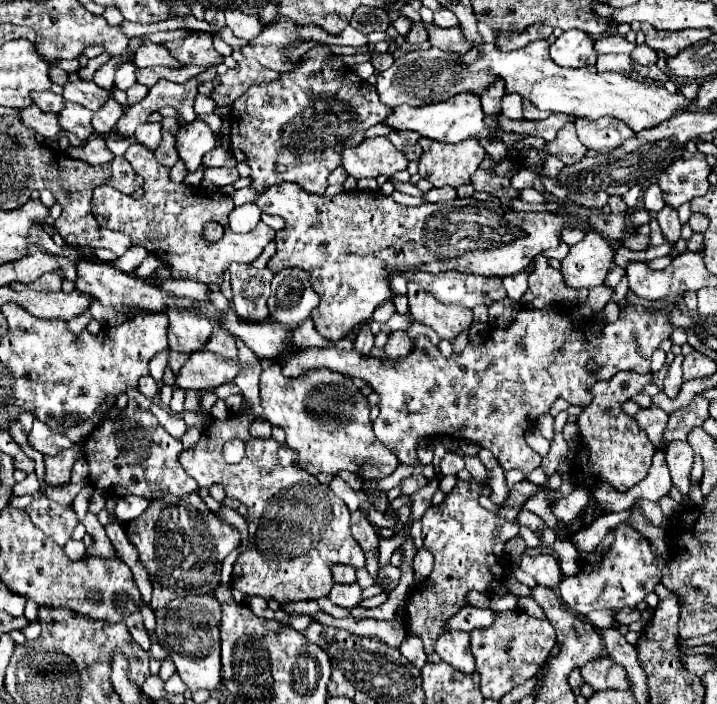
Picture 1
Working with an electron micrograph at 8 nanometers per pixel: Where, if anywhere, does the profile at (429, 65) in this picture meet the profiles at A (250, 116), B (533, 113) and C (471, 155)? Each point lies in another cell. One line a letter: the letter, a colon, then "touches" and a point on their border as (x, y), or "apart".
A: touches (381, 101)
B: touches (535, 105)
C: apart

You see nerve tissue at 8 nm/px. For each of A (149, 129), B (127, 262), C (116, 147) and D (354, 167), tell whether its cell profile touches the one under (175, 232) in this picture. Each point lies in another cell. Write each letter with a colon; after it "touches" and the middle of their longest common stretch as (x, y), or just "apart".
A: touches (145, 147)
B: touches (143, 247)
C: touches (129, 147)
D: apart

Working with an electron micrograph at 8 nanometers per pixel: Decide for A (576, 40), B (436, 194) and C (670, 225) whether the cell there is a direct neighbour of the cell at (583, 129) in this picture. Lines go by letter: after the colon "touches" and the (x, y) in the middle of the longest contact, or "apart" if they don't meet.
A: apart
B: apart
C: apart

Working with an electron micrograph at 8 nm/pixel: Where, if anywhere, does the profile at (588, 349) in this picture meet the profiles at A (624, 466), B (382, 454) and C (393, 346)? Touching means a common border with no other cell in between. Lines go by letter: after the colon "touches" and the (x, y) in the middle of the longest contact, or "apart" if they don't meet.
A: touches (611, 378)
B: touches (308, 371)
C: touches (401, 356)

